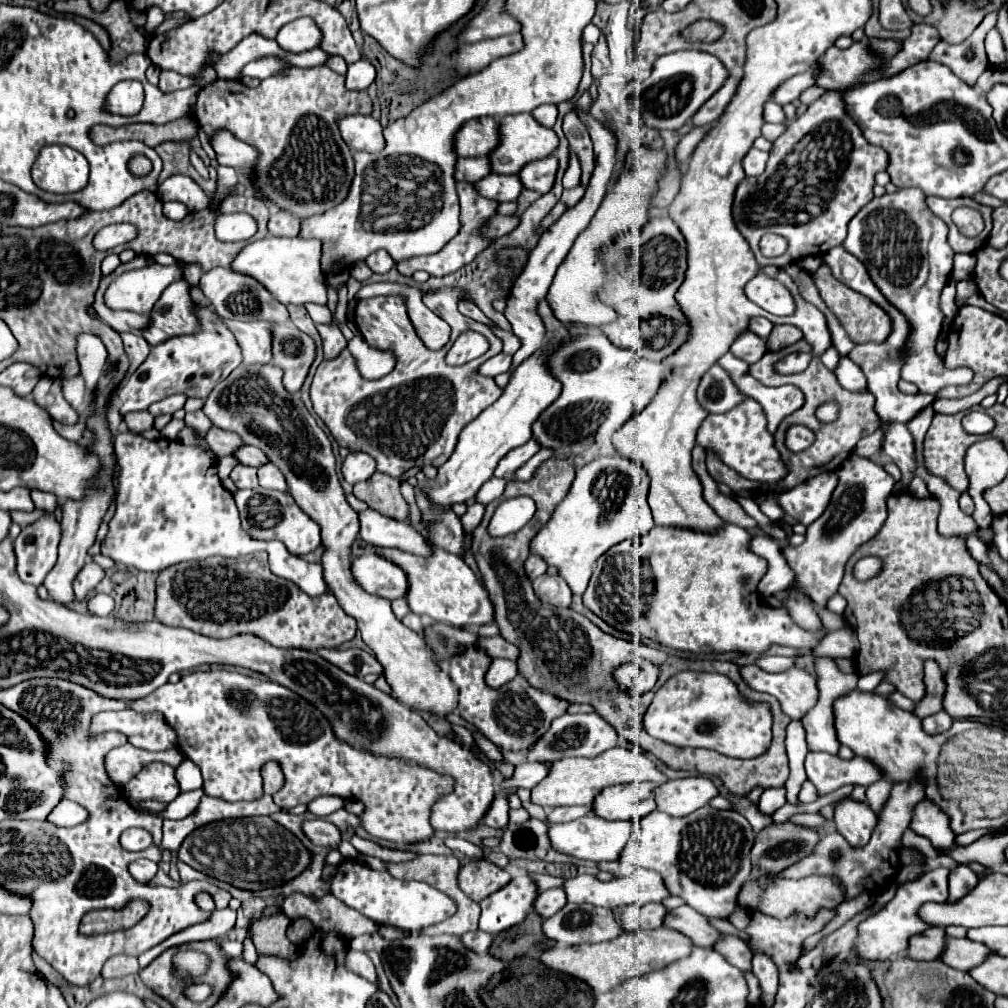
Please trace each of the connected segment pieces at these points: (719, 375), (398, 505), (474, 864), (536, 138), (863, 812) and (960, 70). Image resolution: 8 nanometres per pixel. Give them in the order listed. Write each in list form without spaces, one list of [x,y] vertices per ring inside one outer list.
[[[718,363],[702,375],[698,385],[698,401],[708,413],[726,413],[744,399],[748,397],[740,393],[730,375]]]
[[[376,471],[368,481],[354,485],[354,495],[386,517],[392,517],[398,521],[408,519],[410,505],[400,493],[400,481],[386,473]]]
[[[486,859],[470,861],[458,871],[458,887],[476,903],[496,893],[510,881],[510,873]]]
[[[518,113],[518,115],[508,115],[500,121],[500,145],[490,153],[490,161],[492,161],[492,171],[494,173],[502,173],[502,175],[512,175],[512,173],[520,173],[520,169],[536,159],[548,157],[556,151],[560,139],[552,129],[546,129],[544,125],[538,125],[538,121],[534,121],[532,113]]]
[[[851,797],[842,799],[840,805],[836,807],[834,821],[838,827],[838,833],[852,845],[856,843],[858,847],[866,845],[870,841],[872,831],[878,823],[876,815],[868,807],[867,802],[854,801]]]
[[[998,11],[988,13],[976,31],[962,43],[938,43],[930,55],[930,61],[950,67],[962,81],[974,85],[976,79],[988,69],[988,57],[984,51],[984,37],[996,25]]]

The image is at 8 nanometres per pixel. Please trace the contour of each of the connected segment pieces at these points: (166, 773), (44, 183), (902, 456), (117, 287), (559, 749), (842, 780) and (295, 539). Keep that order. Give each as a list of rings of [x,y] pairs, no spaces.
[[[150,763],[144,767],[132,781],[126,783],[124,791],[130,801],[156,799],[156,801],[174,801],[180,793],[180,785],[174,777],[174,767],[166,763]]]
[[[48,145],[32,167],[32,179],[44,191],[74,193],[86,187],[88,161],[70,147]]]
[[[890,423],[884,427],[884,453],[900,467],[902,471],[900,483],[908,487],[910,481],[914,479],[916,449],[914,449],[914,437],[906,429],[906,425]]]
[[[154,263],[116,277],[110,283],[104,299],[110,309],[150,313],[162,291],[174,281],[180,281],[182,277],[184,271],[180,265],[164,267]]]
[[[566,713],[552,721],[552,727],[548,729],[548,733],[526,755],[528,755],[528,761],[554,763],[564,757],[596,757],[616,745],[618,745],[616,729],[610,723],[606,723],[598,713],[578,713],[578,715]]]
[[[808,753],[806,773],[818,789],[818,795],[826,795],[850,783],[868,787],[884,779],[882,769],[866,757],[854,757],[850,761],[844,761],[828,753]]]
[[[246,489],[246,491],[238,491],[234,495],[238,511],[240,511],[240,519],[242,519],[242,527],[254,537],[254,539],[278,539],[282,541],[290,553],[302,557],[310,551],[314,551],[316,547],[320,547],[320,527],[296,505],[294,497],[290,493],[282,493],[282,491],[270,491],[270,489]]]

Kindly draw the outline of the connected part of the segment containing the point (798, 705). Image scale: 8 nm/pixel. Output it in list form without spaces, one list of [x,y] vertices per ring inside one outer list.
[[[740,667],[742,679],[754,691],[766,691],[780,701],[790,719],[802,719],[818,701],[816,675],[802,667],[790,667],[784,673],[766,673],[758,667]]]

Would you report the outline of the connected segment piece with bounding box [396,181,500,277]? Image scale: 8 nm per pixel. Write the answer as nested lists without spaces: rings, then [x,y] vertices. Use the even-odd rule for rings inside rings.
[[[460,181],[458,183],[458,197],[460,197],[460,207],[462,207],[462,229],[460,229],[460,233],[450,241],[450,245],[446,245],[436,255],[420,255],[420,257],[412,257],[412,259],[396,263],[396,267],[398,267],[398,271],[402,275],[412,275],[414,271],[424,269],[424,271],[428,271],[434,277],[444,277],[448,273],[454,273],[454,271],[462,269],[470,261],[474,261],[478,257],[478,253],[482,253],[492,243],[492,239],[482,235],[482,227],[498,213],[498,205],[500,203],[478,195],[478,191],[474,189],[474,183],[468,183],[468,181]]]

